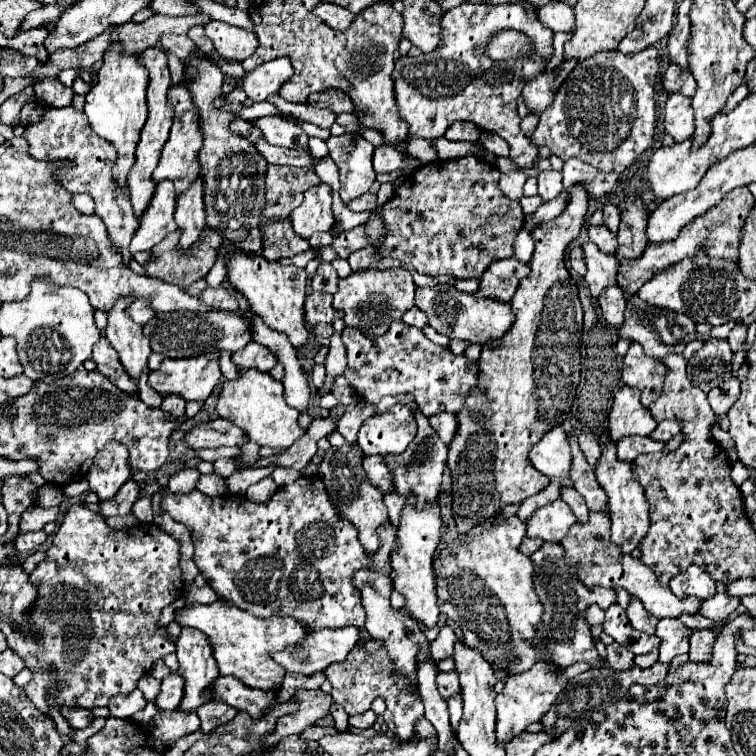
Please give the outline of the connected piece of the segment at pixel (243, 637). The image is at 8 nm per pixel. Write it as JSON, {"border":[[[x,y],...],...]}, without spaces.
{"border":[[[216,601],[210,605],[200,605],[192,603],[176,611],[174,621],[180,627],[190,627],[196,631],[202,631],[210,645],[212,645],[212,655],[218,663],[220,675],[232,675],[238,677],[244,685],[252,689],[280,689],[282,679],[284,679],[284,669],[276,665],[270,657],[272,651],[284,651],[288,645],[294,645],[304,639],[306,629],[302,625],[296,625],[292,617],[252,617],[250,613],[244,613],[236,605],[228,601]]]}

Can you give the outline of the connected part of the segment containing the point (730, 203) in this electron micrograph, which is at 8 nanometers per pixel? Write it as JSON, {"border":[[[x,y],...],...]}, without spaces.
{"border":[[[746,187],[734,189],[732,193],[728,193],[728,197],[724,197],[724,201],[720,201],[718,205],[714,205],[712,209],[708,209],[708,213],[696,217],[692,223],[688,223],[680,235],[674,241],[664,241],[664,243],[648,243],[648,247],[644,249],[644,253],[638,259],[628,259],[622,261],[618,265],[618,275],[616,275],[616,285],[628,293],[628,295],[636,295],[638,289],[658,271],[664,269],[668,265],[674,265],[676,261],[682,261],[686,257],[694,257],[694,253],[698,251],[700,245],[706,247],[708,257],[722,257],[722,259],[738,259],[738,243],[740,243],[740,233],[742,233],[742,225],[744,225],[744,217],[748,215],[748,211],[754,205],[754,197]]]}

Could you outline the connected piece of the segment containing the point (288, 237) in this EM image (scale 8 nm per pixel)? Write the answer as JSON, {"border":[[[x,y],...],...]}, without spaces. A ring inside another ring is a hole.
{"border":[[[290,219],[278,221],[276,225],[268,225],[268,229],[264,229],[264,237],[268,237],[268,249],[262,255],[268,259],[294,257],[294,255],[310,249],[308,241],[304,241],[302,237],[296,237],[296,233],[292,233]]]}

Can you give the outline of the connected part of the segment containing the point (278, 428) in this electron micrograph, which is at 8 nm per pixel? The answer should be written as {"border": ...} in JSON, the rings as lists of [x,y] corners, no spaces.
{"border":[[[238,367],[240,377],[236,381],[224,381],[216,411],[224,419],[232,419],[240,429],[246,431],[248,439],[258,445],[268,445],[276,449],[288,449],[298,437],[304,435],[304,429],[298,425],[296,409],[288,407],[282,397],[282,383],[274,381],[268,373],[256,369]]]}

